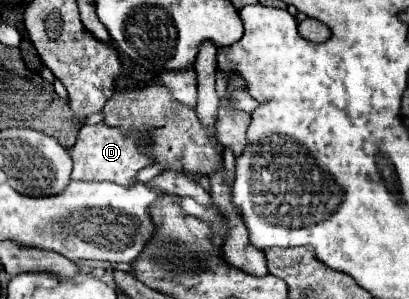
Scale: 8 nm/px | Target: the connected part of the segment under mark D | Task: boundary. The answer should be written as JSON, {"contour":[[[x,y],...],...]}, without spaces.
{"contour":[[[104,122],[100,124],[84,124],[80,128],[78,140],[72,146],[70,154],[74,160],[74,170],[72,170],[72,180],[86,180],[86,182],[116,182],[120,186],[132,186],[136,184],[136,174],[146,168],[152,166],[152,154],[146,152],[146,148],[142,144],[138,144],[144,138],[144,134],[124,134],[120,128],[108,126]]]}

